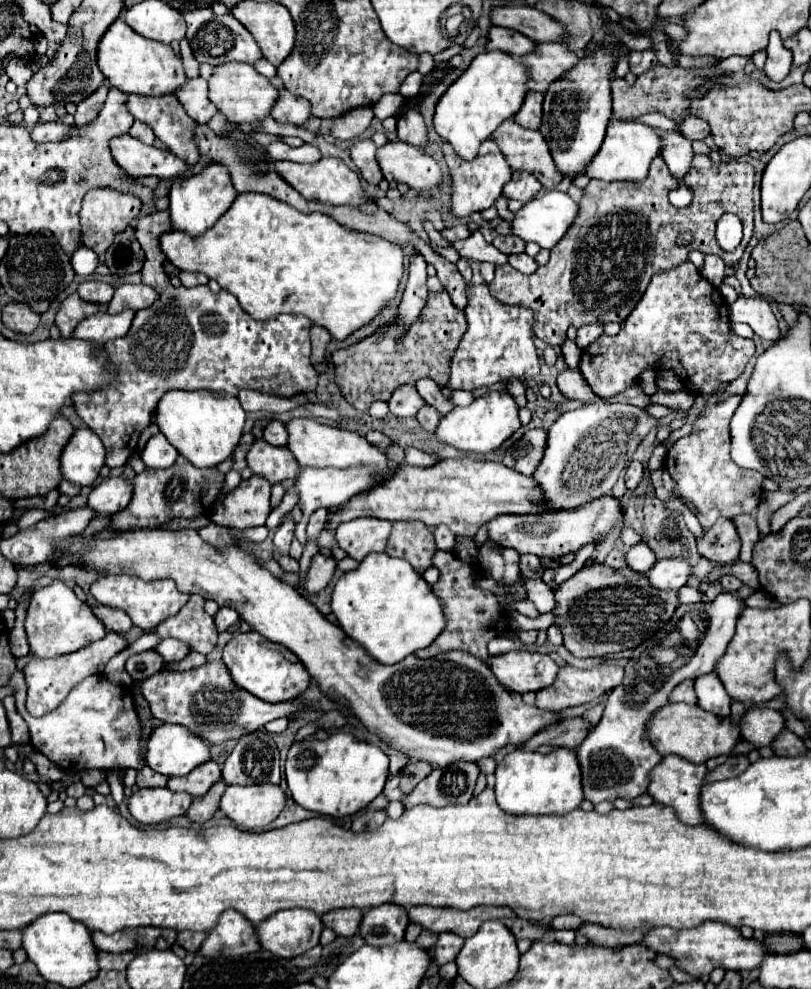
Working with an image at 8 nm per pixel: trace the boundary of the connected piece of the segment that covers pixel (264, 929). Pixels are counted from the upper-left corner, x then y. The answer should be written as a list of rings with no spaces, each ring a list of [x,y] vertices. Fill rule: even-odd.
[[[281,910],[257,928],[261,948],[279,954],[281,958],[295,958],[319,944],[323,922],[311,910]]]

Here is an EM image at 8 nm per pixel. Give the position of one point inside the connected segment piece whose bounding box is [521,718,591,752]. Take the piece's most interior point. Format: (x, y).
(570, 733)

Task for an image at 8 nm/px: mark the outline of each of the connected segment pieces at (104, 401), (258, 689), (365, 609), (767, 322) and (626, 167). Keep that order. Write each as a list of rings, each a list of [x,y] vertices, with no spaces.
[[[169,208],[141,218],[135,230],[135,238],[139,240],[141,248],[147,254],[147,260],[141,270],[143,284],[155,288],[159,300],[153,302],[151,308],[135,312],[133,324],[121,340],[105,344],[105,350],[113,354],[113,366],[121,370],[121,378],[117,378],[117,382],[113,382],[113,386],[107,386],[105,390],[93,390],[89,394],[73,396],[73,406],[79,418],[99,434],[107,450],[105,464],[109,468],[127,464],[129,456],[137,448],[139,434],[153,420],[159,398],[169,390],[211,390],[211,392],[227,392],[229,396],[237,396],[239,390],[247,388],[247,390],[289,398],[317,388],[317,372],[309,362],[309,354],[311,354],[309,318],[295,316],[295,314],[279,314],[269,320],[255,320],[243,310],[243,322],[241,322],[241,306],[231,292],[221,290],[215,294],[215,298],[209,286],[195,286],[193,292],[177,292],[177,288],[169,282],[167,274],[163,272],[163,264],[161,264],[165,254],[159,248],[159,236],[165,234],[167,230],[171,230]]]
[[[243,632],[235,634],[235,638],[223,650],[223,662],[227,664],[233,680],[237,686],[249,690],[257,698],[265,702],[287,702],[303,694],[309,686],[309,672],[301,664],[301,660],[289,652],[285,646],[269,642],[259,632]]]
[[[373,552],[357,570],[343,574],[333,588],[331,608],[345,634],[381,664],[397,664],[405,656],[427,648],[445,628],[443,604],[431,586],[407,560],[389,554]]]
[[[739,296],[735,302],[729,304],[729,318],[732,323],[748,324],[763,340],[775,342],[781,338],[779,322],[765,298]]]
[[[611,120],[607,126],[607,136],[603,140],[603,146],[593,156],[593,162],[589,162],[589,166],[585,168],[585,176],[605,182],[613,182],[613,180],[641,182],[647,176],[647,168],[651,160],[659,156],[659,150],[661,150],[661,138],[657,136],[655,128],[639,122]]]

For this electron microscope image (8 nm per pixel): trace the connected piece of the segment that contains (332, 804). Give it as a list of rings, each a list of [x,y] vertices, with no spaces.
[[[337,732],[327,740],[295,742],[287,754],[285,776],[291,796],[299,806],[323,816],[343,818],[363,810],[383,792],[387,768],[389,758],[379,746],[355,740],[351,734]]]

